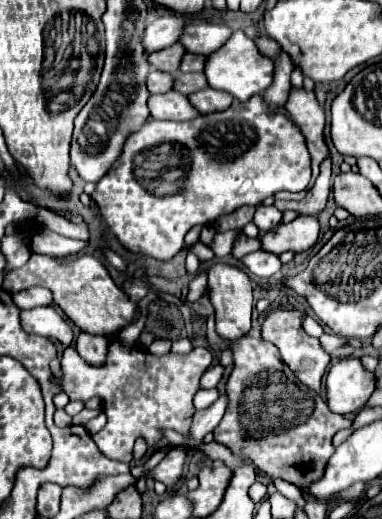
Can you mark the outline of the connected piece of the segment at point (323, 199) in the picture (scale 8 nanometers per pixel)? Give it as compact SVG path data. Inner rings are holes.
M327 157L321 163L321 173L319 173L315 185L307 191L307 195L301 201L277 201L275 207L279 207L281 211L295 209L299 213L309 213L309 215L321 213L321 209L327 203L329 187L331 187L331 157Z

